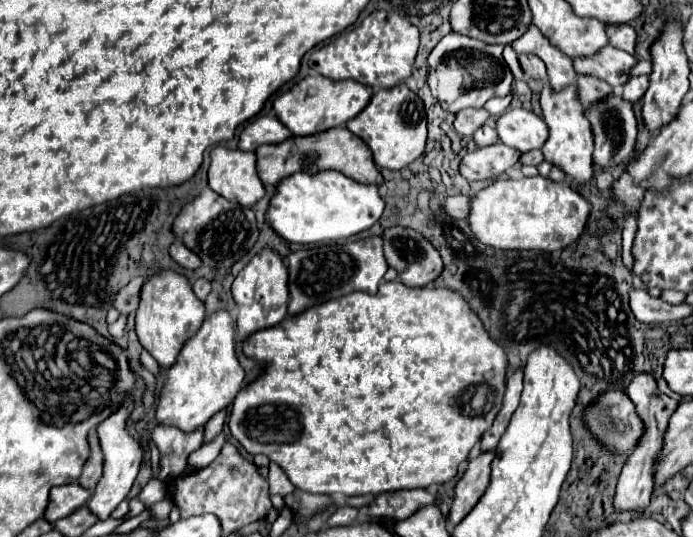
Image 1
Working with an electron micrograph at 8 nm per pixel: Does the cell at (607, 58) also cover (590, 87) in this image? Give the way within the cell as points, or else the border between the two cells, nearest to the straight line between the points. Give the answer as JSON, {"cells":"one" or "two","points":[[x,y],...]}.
{"cells":"two","points":[[578,77],[588,76],[599,78],[600,81],[607,82],[607,84],[609,86],[612,86],[615,90]]}

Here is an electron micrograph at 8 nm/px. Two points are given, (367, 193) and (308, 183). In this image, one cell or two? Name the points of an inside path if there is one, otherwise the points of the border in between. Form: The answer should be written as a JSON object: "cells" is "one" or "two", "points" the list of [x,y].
{"cells":"one","points":[[359,206]]}

